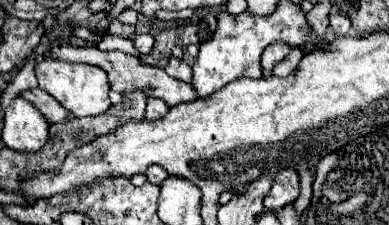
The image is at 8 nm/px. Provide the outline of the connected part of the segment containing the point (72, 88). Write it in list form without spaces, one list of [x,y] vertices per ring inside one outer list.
[[[44,58],[36,64],[36,78],[38,86],[46,90],[50,96],[54,96],[66,110],[70,110],[74,116],[98,116],[110,108],[110,86],[108,86],[108,74],[104,70],[90,66],[90,64],[70,64],[54,58]]]

